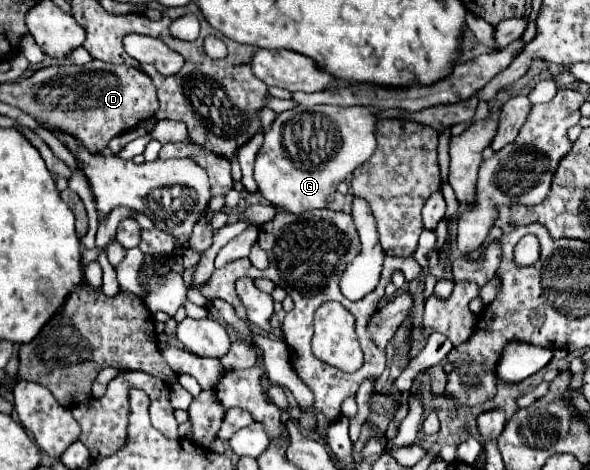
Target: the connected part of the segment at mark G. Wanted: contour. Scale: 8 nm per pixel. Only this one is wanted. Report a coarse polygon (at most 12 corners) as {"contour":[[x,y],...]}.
{"contour":[[362,106],[292,108],[254,180],[276,210],[328,208],[376,150]]}

